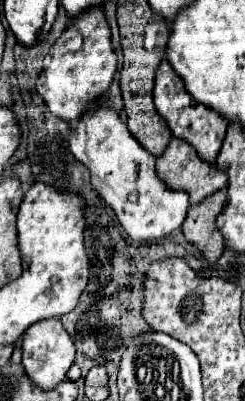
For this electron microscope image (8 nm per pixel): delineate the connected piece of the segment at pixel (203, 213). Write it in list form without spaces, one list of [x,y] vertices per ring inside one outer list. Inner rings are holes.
[[[226,186],[214,192],[212,196],[204,198],[202,202],[192,204],[182,224],[186,240],[192,242],[210,262],[216,262],[224,250],[224,238],[216,228],[216,216],[224,208],[224,202],[226,202]]]

